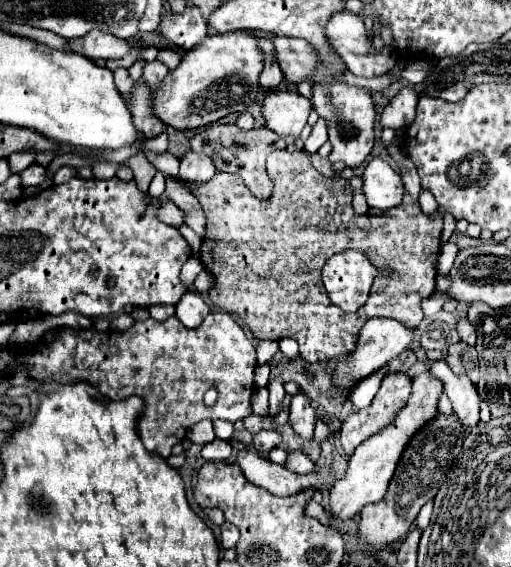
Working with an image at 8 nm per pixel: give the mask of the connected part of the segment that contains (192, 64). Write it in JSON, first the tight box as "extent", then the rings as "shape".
{"extent":[152,30,264,130],"shape":[[[240,30],[240,32],[226,32],[226,34],[212,34],[200,48],[194,48],[188,52],[180,66],[168,74],[168,80],[164,80],[164,88],[152,88],[154,94],[154,108],[156,116],[164,120],[164,124],[174,126],[178,130],[186,128],[200,128],[206,124],[212,124],[232,112],[244,112],[260,94],[260,72],[264,68],[264,52],[258,48],[260,38],[250,32],[250,30]]]}

